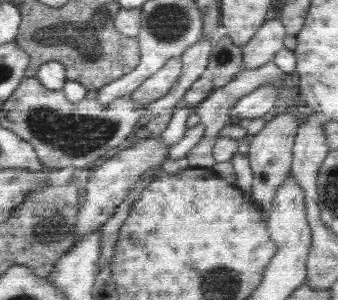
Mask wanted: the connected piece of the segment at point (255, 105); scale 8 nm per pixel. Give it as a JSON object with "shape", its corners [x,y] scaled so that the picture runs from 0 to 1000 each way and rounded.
{"shape":[[[772,283],[760,300],[707,330],[683,370],[683,393],[710,393],[725,407],[757,390],[796,390],[825,303],[799,283]]]}

